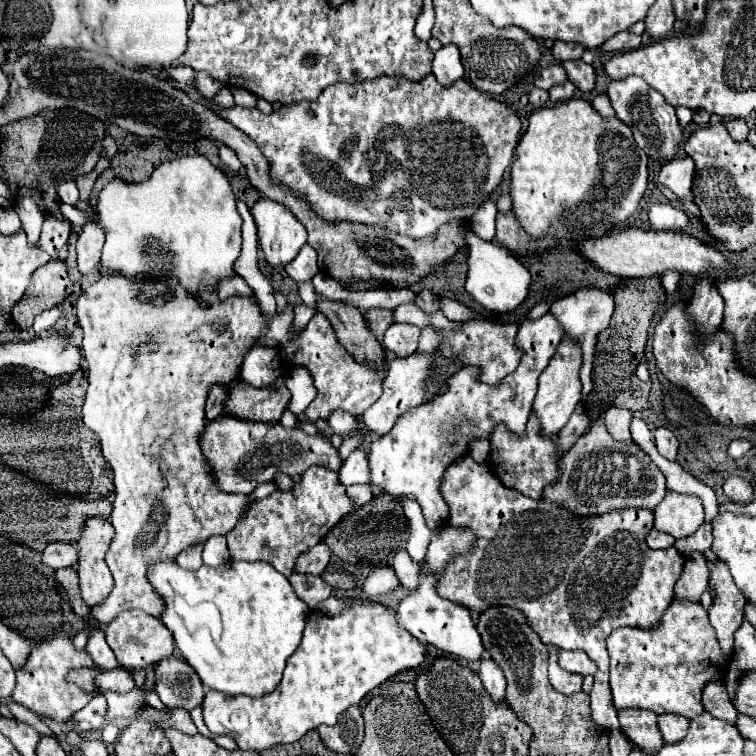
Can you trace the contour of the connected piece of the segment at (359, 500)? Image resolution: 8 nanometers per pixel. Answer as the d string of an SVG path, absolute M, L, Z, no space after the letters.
M352 485L352 487L348 487L348 497L360 507L360 505L364 505L364 503L368 503L368 501L372 501L372 491L370 491L370 487L368 485Z

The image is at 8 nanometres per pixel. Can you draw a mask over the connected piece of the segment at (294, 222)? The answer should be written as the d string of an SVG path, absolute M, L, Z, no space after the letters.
M262 197L254 207L252 207L252 215L254 215L254 223L258 227L258 241L260 241L260 247L266 255L266 261L272 265L272 267L284 267L286 263L290 263L298 251L302 249L302 245L306 245L306 229L304 225L290 213L288 207L272 201L272 199L266 199Z

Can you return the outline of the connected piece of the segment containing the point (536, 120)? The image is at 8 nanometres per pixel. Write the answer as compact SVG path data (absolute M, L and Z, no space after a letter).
M570 99L566 103L556 103L554 107L544 107L544 109L536 109L530 119L528 119L528 129L526 133L522 135L518 147L516 147L516 161L512 163L512 183L510 183L510 195L512 195L512 201L514 201L514 215L516 219L522 223L522 227L534 237L542 237L542 235L554 235L556 239L562 239L566 243L578 243L586 237L602 237L604 233L612 231L614 227L622 225L638 207L646 187L648 187L648 157L646 153L636 145L634 137L632 137L632 131L628 129L628 125L624 125L620 119L616 117L600 117L592 105L584 99Z

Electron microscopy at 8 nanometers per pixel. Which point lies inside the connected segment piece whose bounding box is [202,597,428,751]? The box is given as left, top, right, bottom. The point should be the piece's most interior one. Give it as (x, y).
(341, 658)

